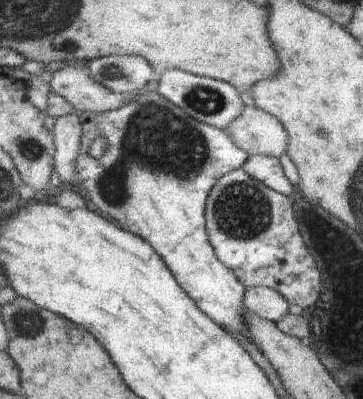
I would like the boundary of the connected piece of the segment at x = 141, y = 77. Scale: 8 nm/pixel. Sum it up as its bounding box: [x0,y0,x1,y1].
[88,55,157,94]

